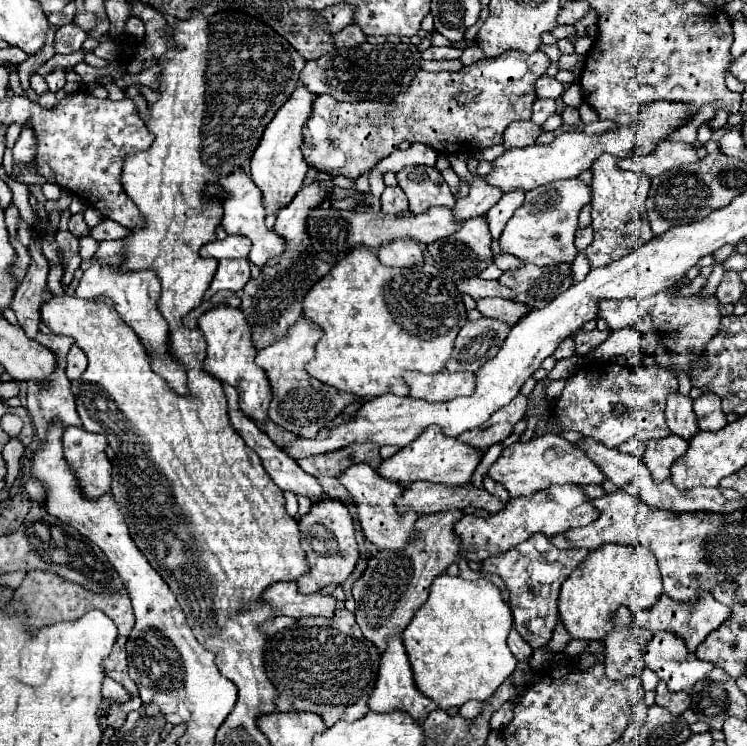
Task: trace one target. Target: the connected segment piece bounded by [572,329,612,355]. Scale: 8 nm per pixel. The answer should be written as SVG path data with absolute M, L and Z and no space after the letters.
M594 329L594 331L590 331L590 333L584 333L584 331L576 331L572 337L576 339L576 353L578 355L586 355L586 353L590 353L590 351L594 351L608 335L610 335L612 331L610 329L606 329L606 331L600 331L600 329Z

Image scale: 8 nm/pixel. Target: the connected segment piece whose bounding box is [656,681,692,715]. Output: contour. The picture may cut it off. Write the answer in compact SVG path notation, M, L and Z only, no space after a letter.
M660 681L658 687L656 687L656 703L666 707L668 711L672 711L674 715L682 715L690 707L692 699L690 699L690 695L686 691L678 691L678 693L668 691L666 683Z

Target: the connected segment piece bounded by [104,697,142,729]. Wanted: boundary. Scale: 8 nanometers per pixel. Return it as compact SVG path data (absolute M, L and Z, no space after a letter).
M140 697L130 699L130 701L124 703L124 705L118 705L118 703L112 703L112 701L104 701L104 709L106 709L104 725L106 725L106 727L112 727L112 729L120 729L122 723L126 721L126 715L128 715L130 711L136 711L138 707L142 707Z

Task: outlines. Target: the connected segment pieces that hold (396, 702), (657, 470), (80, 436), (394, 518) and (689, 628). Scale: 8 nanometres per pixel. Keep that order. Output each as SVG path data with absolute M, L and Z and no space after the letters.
M394 633L388 639L386 651L382 653L382 661L380 661L378 681L376 681L376 687L370 695L370 699L368 699L368 705L370 705L372 711L378 711L378 713L400 709L400 711L410 713L418 721L424 721L428 713L438 709L438 705L416 687L414 671L410 667L410 661L408 661L408 655L406 655L406 649L404 649L404 643L402 643L402 633Z
M668 435L666 439L648 443L644 453L644 463L652 473L654 483L662 483L670 479L670 467L688 451L688 441L678 435Z
M66 427L62 435L64 457L78 475L82 491L88 497L100 497L110 491L110 459L106 457L108 439L102 433L90 433L84 427Z
M358 463L348 467L342 475L340 475L340 483L348 489L348 493L352 495L356 507L358 507L358 517L362 521L362 531L364 537L374 543L378 549L402 549L406 547L410 541L414 541L418 537L414 523L416 523L416 513L414 511L404 511L402 507L396 505L396 499L402 495L402 487L398 483L392 481L384 481L370 465L366 463Z
M698 589L698 599L696 599L694 605L678 603L678 601L674 601L668 595L662 593L660 599L656 601L656 605L650 607L648 611L650 611L650 619L644 619L646 625L640 625L640 627L650 629L652 633L662 631L662 629L672 631L672 633L676 633L678 637L682 637L686 641L686 645L688 645L690 651L696 651L696 647L706 639L706 635L712 633L714 629L718 629L728 619L728 615L730 615L730 609L726 605L722 605L720 601L716 601L710 595L710 591L702 591L702 589Z

